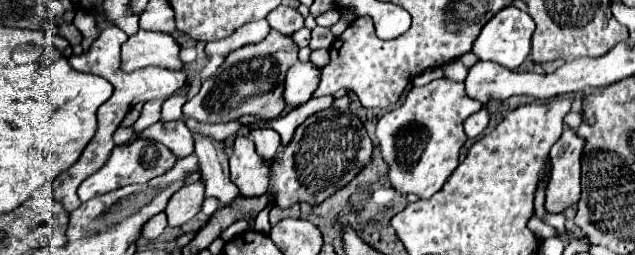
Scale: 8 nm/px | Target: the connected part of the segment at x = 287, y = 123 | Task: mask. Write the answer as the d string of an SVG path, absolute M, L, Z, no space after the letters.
M332 96L312 98L312 100L308 100L306 104L294 108L294 110L288 110L288 112L282 114L278 120L268 122L268 126L280 134L282 146L286 146L286 144L292 140L298 124L302 124L302 122L304 122L308 116L312 116L314 112L320 112L320 110L324 110L324 108L330 108L330 106L332 106L332 100L334 100Z

